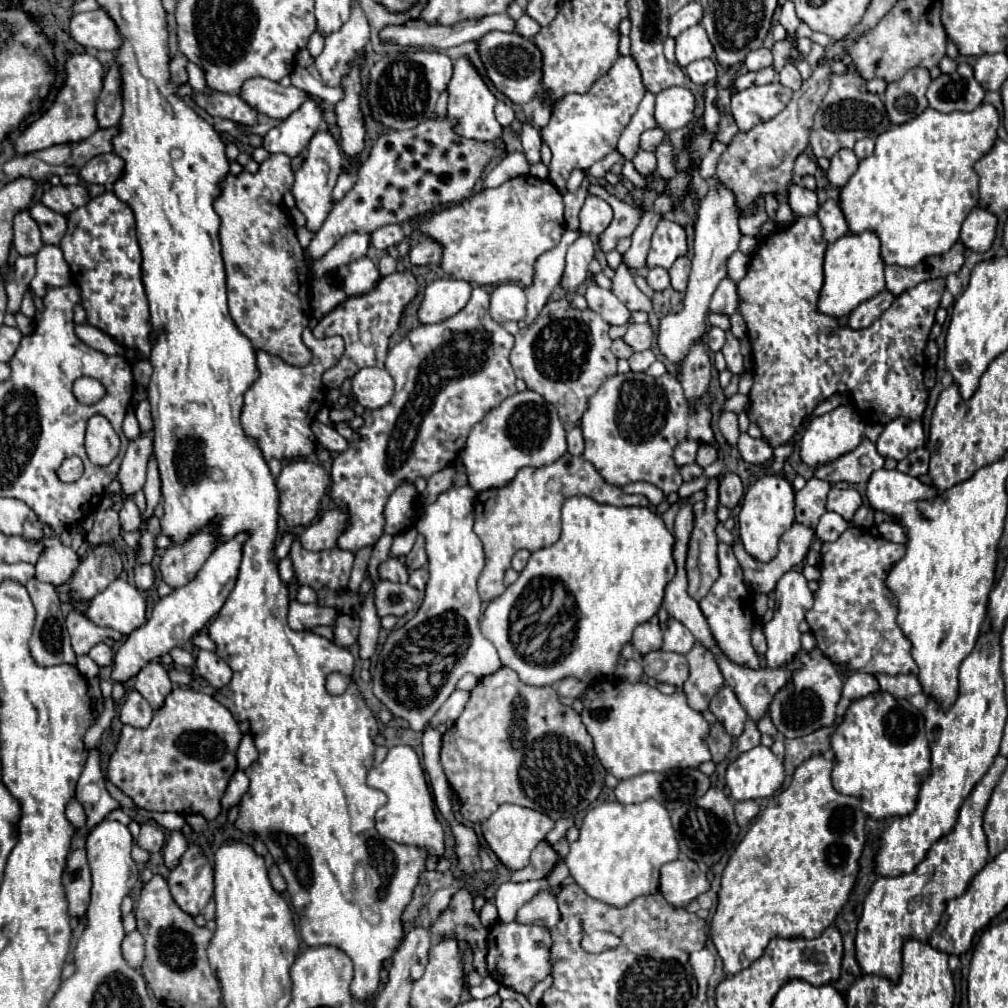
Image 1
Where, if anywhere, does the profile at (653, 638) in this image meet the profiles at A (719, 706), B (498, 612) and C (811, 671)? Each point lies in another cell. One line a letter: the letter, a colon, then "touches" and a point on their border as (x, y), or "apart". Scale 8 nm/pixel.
A: apart
B: touches (636, 627)
C: apart

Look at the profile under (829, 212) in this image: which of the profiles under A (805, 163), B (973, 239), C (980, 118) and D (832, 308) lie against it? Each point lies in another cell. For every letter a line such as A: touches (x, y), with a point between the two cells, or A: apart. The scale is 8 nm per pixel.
A: apart
B: apart
C: touches (844, 214)
D: touches (839, 238)

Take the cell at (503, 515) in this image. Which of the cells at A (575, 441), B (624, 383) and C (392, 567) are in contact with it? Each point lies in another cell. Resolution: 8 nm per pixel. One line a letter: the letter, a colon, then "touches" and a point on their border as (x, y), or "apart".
A: touches (574, 454)
B: touches (599, 472)
C: apart

